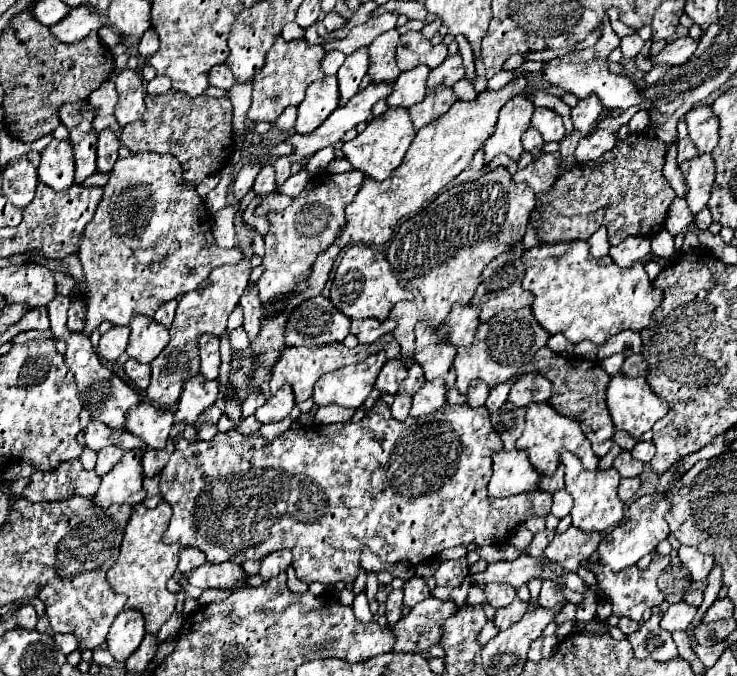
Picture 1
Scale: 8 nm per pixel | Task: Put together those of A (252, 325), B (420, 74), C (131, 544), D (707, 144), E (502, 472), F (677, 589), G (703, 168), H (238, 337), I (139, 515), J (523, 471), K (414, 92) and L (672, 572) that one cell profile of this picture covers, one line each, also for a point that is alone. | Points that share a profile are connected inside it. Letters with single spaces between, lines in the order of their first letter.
A
B K
C I
D
E J
F L
G
H

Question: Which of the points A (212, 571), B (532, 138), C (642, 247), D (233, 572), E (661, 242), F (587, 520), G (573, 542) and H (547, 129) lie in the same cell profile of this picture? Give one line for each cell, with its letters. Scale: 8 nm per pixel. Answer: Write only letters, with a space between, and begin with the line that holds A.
A D
B
C
E
F
G
H

